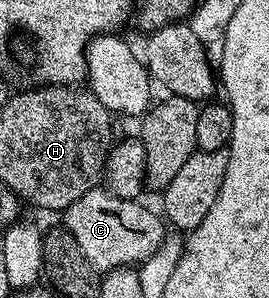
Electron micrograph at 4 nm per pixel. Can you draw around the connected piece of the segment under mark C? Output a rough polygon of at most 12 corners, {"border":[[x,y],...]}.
{"border":[[103,187],[62,214],[106,275],[161,247],[165,221]]}

